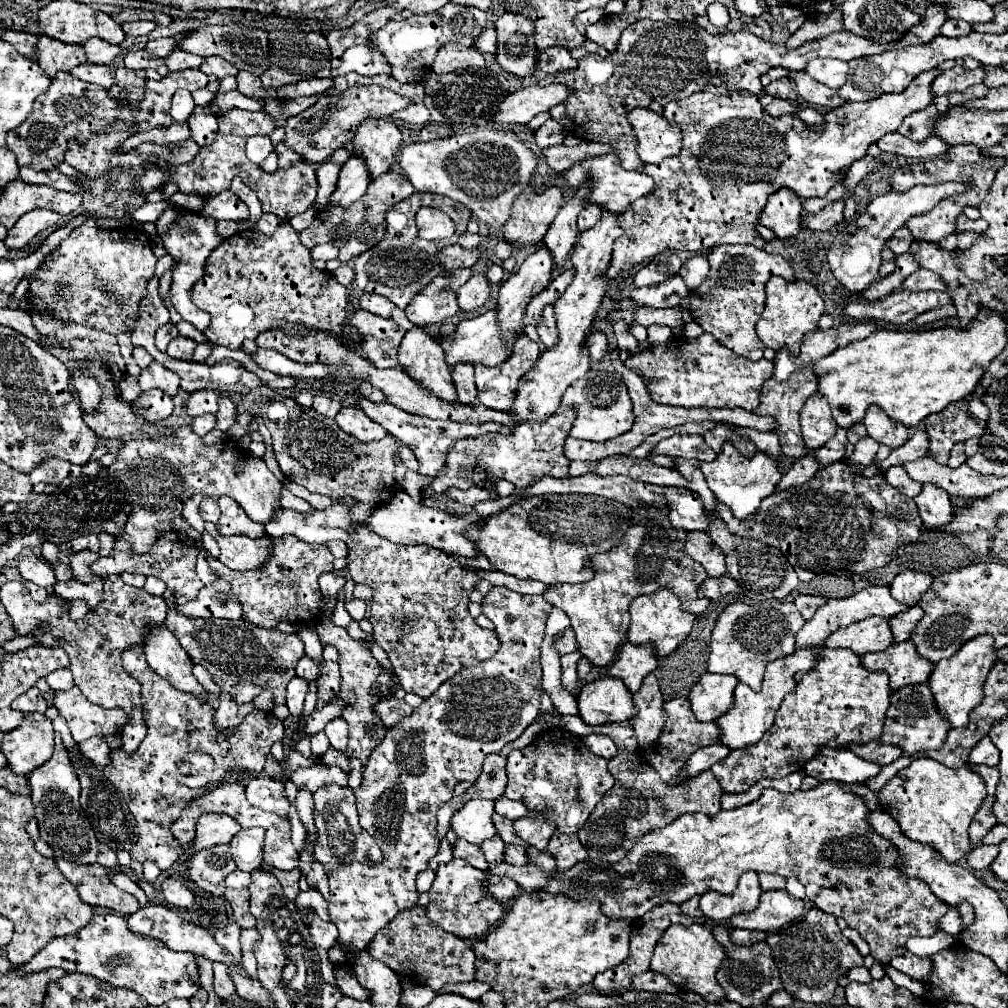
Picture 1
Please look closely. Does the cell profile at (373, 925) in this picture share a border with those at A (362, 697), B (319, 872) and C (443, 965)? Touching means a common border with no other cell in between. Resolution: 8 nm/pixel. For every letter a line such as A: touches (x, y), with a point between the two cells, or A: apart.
A: touches (376, 746)
B: touches (329, 886)
C: touches (388, 923)

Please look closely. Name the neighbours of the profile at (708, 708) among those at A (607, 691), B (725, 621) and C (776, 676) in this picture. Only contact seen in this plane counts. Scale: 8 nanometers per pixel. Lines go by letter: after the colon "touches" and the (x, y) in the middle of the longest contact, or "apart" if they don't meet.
A: apart
B: touches (723, 673)
C: touches (732, 703)

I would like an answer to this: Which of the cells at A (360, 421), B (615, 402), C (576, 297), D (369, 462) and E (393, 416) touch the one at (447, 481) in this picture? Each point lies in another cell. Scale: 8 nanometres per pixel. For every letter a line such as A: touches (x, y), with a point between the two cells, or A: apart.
A: apart
B: touches (573, 418)
C: touches (537, 421)
D: apart
E: touches (477, 437)

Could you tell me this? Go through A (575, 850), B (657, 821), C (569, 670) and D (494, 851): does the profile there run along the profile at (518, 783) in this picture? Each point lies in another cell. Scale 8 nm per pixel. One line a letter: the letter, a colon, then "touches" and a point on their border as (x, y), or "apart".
A: touches (565, 833)
B: touches (601, 798)
C: apart
D: apart

